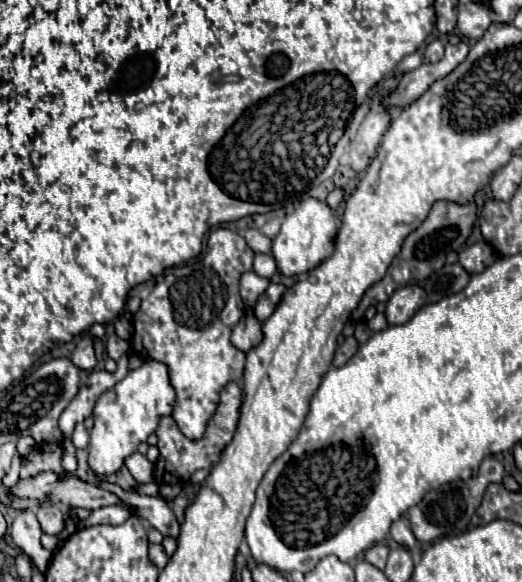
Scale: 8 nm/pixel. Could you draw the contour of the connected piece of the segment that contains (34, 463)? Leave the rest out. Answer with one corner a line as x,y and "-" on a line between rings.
38,445
38,447
34,447
30,455
22,457
20,479
34,477
42,471
54,471
62,477
64,475
62,455
64,455
64,451
60,445

